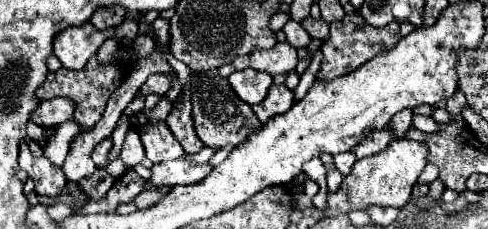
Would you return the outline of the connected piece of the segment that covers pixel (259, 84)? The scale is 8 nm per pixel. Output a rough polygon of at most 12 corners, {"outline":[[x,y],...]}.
{"outline":[[246,68],[228,76],[240,100],[254,106],[266,98],[272,76]]}

